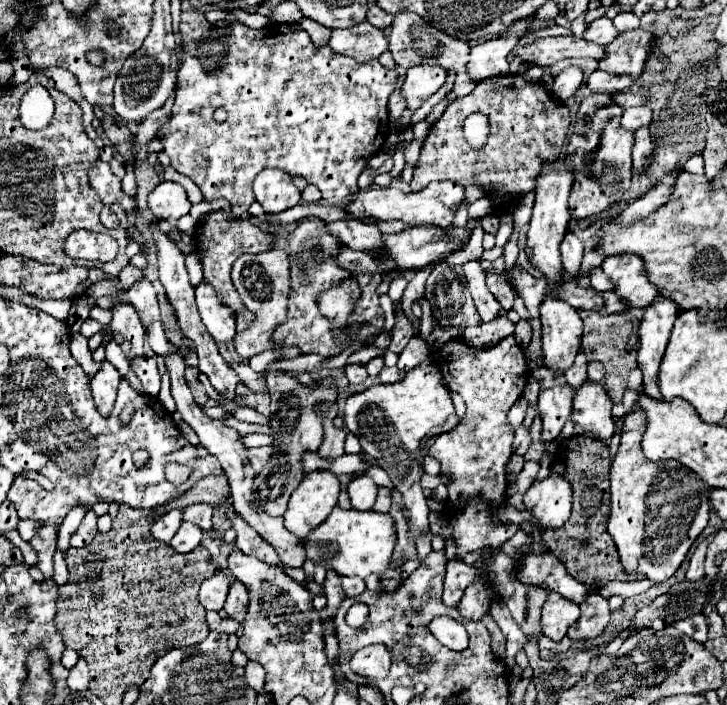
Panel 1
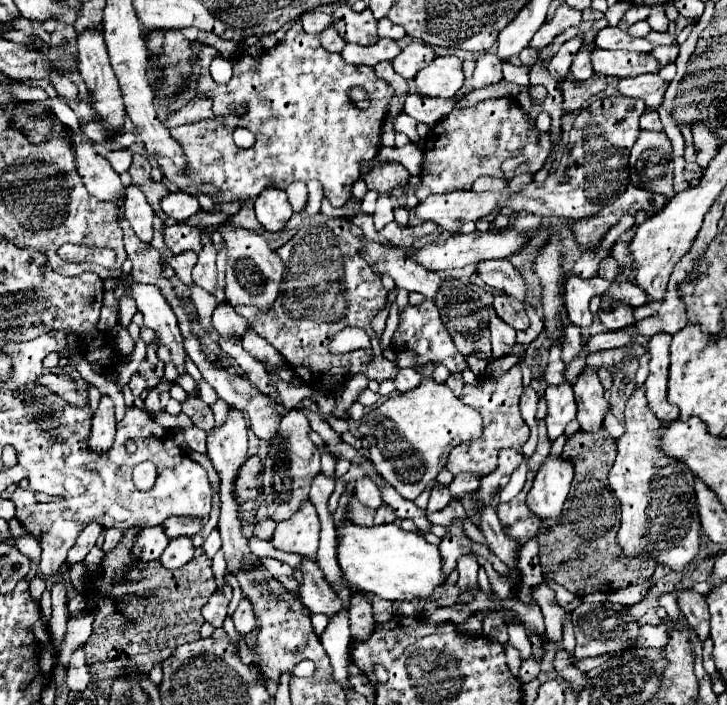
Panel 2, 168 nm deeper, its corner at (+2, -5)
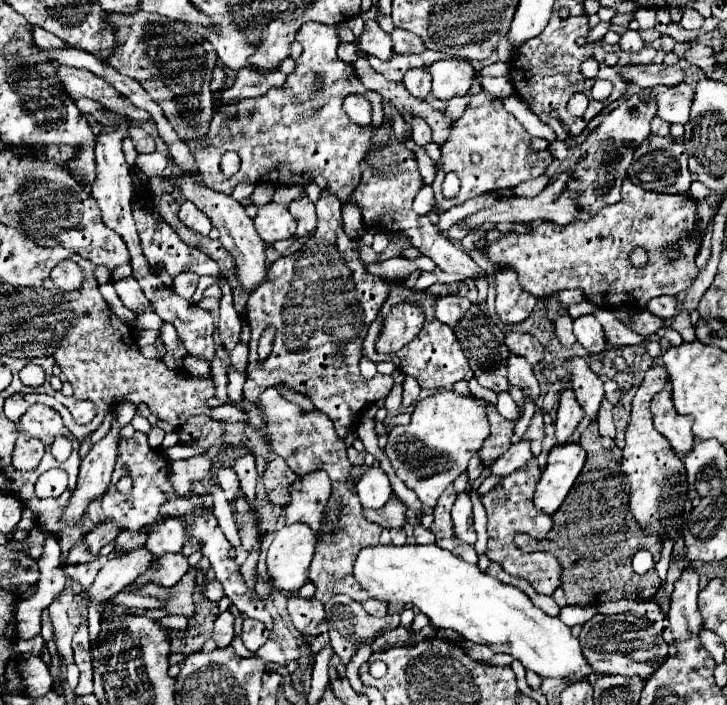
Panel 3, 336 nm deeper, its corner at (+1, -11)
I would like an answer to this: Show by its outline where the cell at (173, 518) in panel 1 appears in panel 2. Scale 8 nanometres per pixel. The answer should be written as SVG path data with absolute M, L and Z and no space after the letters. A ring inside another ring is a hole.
M161 525L141 529L137 535L137 541L133 543L133 549L131 549L131 561L143 561L143 563L155 561L161 557L167 543L169 543L169 539L165 537Z

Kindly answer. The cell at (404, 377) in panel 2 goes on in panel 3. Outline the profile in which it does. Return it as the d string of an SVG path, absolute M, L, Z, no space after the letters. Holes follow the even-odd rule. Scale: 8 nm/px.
M406 377L404 379L404 399L402 399L402 405L408 407L408 405L416 403L418 397L420 397L420 391L422 391L422 387L418 385L418 381L414 377Z

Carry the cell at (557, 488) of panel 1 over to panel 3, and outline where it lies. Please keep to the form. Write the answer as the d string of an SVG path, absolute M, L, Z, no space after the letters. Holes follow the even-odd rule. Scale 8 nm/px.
M578 443L556 445L548 455L548 465L540 477L534 493L534 507L542 513L554 515L564 497L572 489L584 465L584 449Z

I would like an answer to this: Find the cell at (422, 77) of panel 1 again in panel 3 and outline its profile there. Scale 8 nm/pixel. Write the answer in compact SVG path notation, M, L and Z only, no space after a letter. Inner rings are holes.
M444 59L436 61L428 67L432 73L432 95L436 99L452 99L456 95L466 95L472 77L474 67L464 59Z

